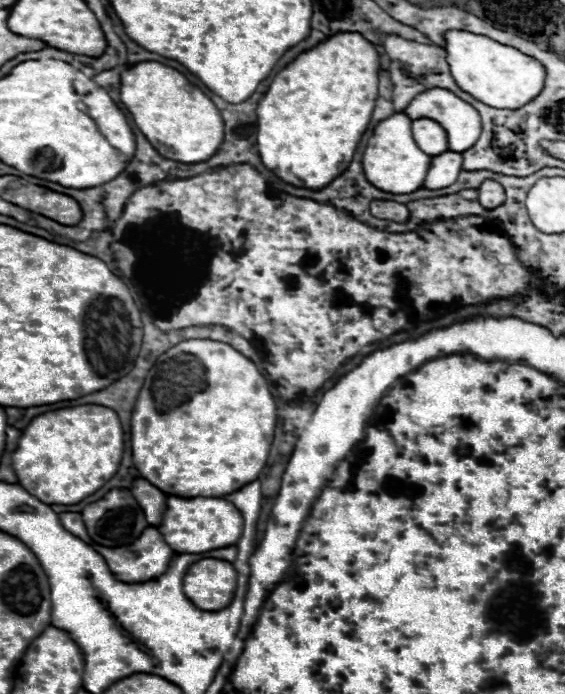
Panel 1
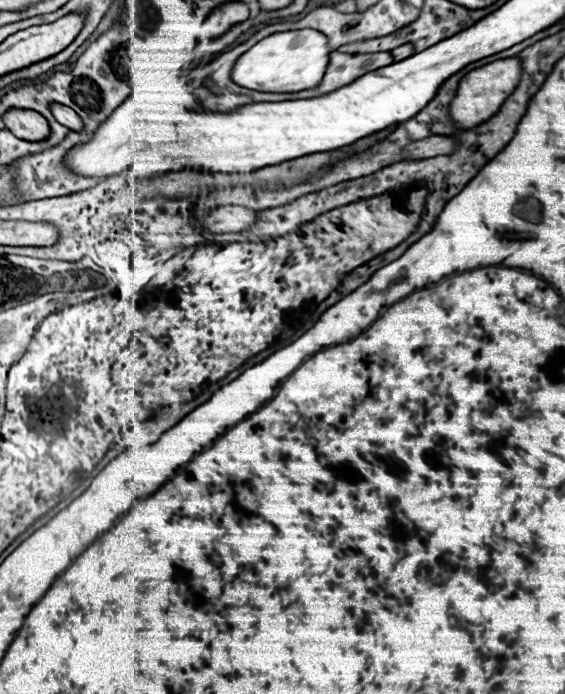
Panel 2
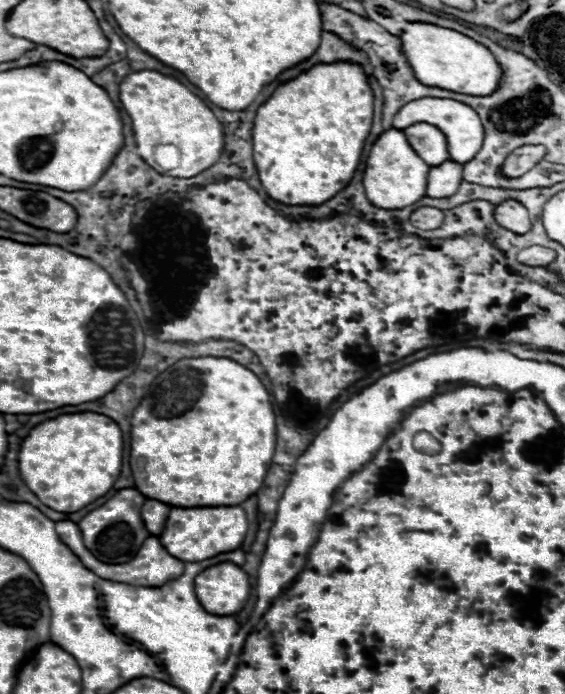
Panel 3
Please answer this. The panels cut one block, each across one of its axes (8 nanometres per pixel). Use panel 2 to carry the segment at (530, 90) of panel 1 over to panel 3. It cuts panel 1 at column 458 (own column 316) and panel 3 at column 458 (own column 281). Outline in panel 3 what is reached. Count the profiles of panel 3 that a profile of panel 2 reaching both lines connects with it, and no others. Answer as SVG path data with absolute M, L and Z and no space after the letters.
M410 22L406 24L406 28L402 28L400 40L402 52L406 54L406 60L416 80L424 82L426 86L436 86L442 90L452 90L470 96L488 96L498 86L502 70L490 50L456 30L446 30L434 24Z

